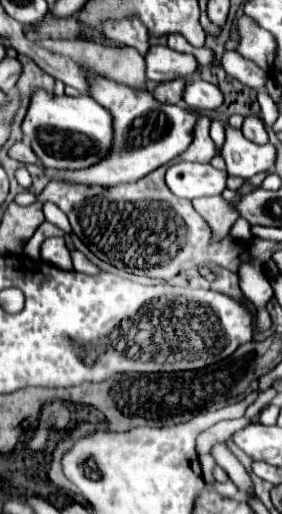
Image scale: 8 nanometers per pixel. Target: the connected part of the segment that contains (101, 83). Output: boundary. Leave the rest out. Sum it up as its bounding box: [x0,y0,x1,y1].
[47,78,199,186]

